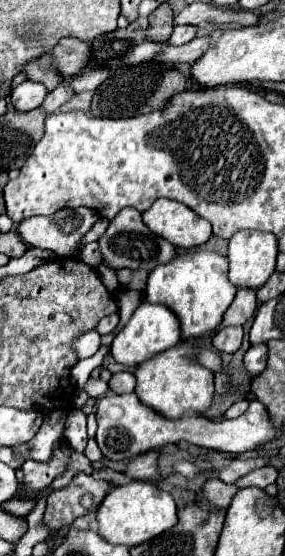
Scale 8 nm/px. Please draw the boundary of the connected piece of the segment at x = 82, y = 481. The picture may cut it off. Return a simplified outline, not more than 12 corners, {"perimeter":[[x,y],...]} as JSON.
{"perimeter":[[85,473],[47,501],[51,533],[87,513],[83,495],[99,507],[111,485]]}

